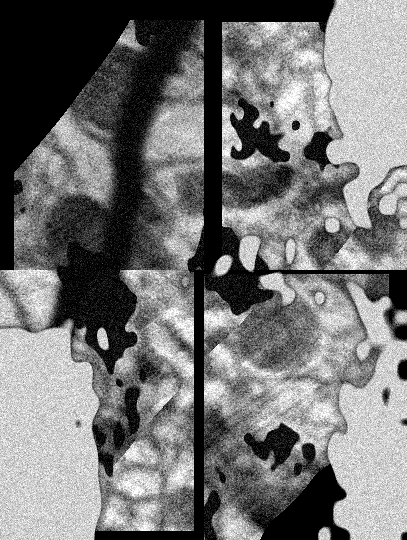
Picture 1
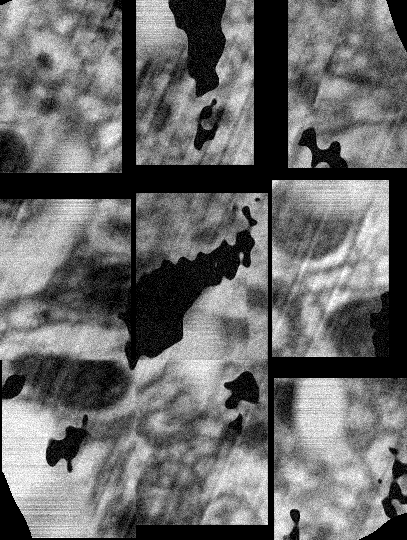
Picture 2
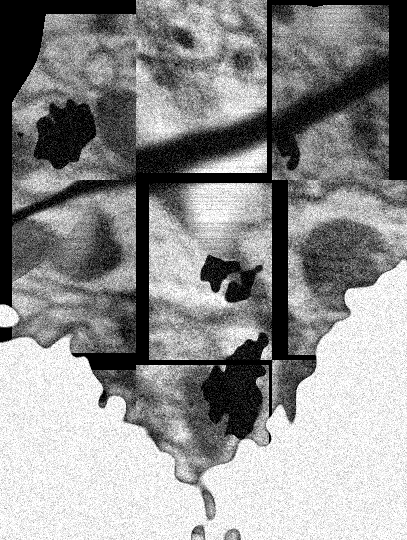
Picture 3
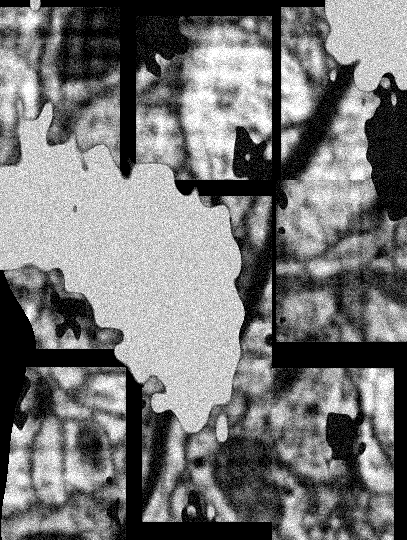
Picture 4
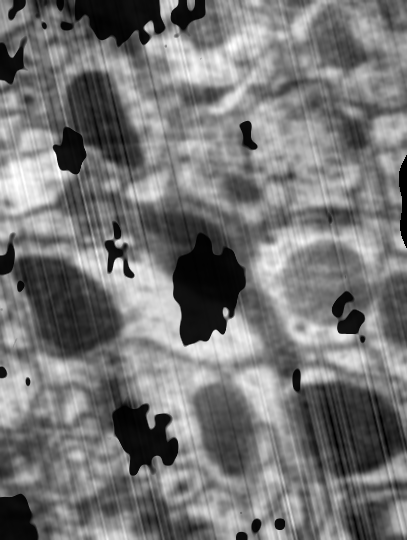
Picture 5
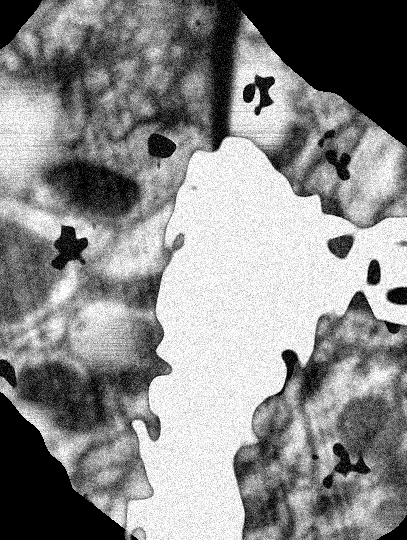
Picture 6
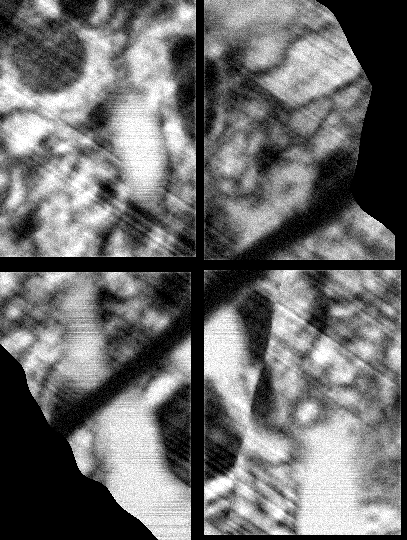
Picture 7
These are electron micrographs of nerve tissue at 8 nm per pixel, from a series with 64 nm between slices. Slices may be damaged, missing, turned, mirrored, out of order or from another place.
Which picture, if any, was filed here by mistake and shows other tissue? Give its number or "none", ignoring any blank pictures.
4

